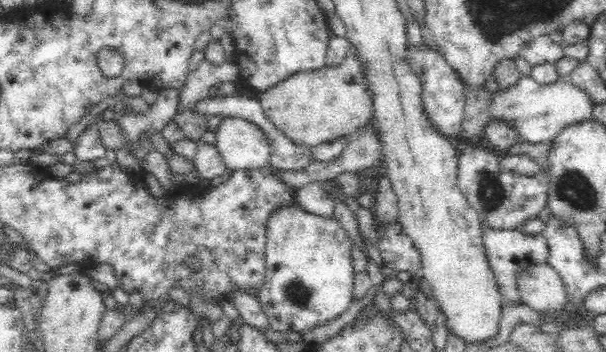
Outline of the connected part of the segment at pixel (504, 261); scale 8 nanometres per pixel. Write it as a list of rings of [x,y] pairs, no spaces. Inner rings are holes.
[[[483,225],[483,241],[487,261],[495,274],[495,279],[501,292],[501,303],[520,303],[517,288],[514,287],[514,273],[528,266],[529,262],[546,263],[547,244],[546,239],[541,234],[529,235],[515,230],[491,230]]]

